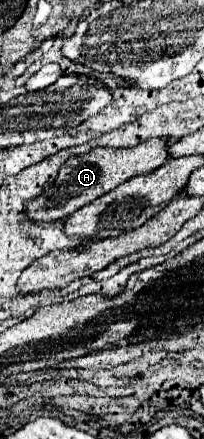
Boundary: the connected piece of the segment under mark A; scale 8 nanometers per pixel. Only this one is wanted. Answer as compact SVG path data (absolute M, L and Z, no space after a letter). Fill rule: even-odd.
M150 138L146 142L140 142L130 148L92 148L86 154L72 156L58 172L56 182L40 194L36 200L28 202L28 216L34 222L54 222L54 220L64 220L78 208L90 204L92 200L104 196L106 192L114 190L118 184L138 176L152 172L160 168L168 160L168 148L166 148L166 138Z

